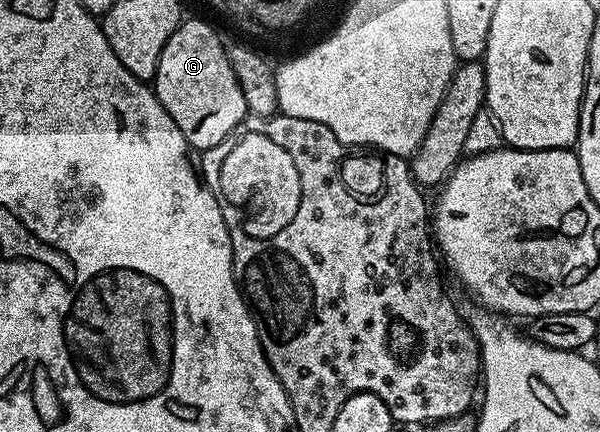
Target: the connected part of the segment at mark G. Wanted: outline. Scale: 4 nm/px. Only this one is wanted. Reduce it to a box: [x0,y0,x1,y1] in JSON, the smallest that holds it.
[152,18,248,152]

